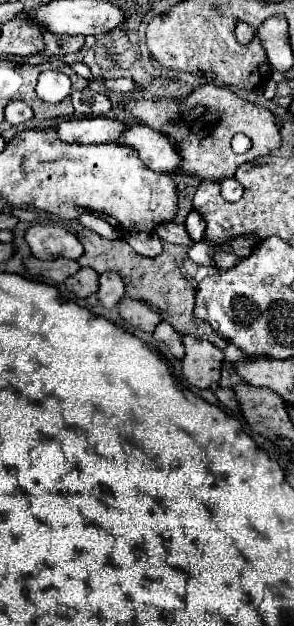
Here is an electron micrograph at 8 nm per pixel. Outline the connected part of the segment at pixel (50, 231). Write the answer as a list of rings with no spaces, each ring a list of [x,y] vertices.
[[[36,224],[26,232],[26,242],[32,250],[32,256],[40,260],[52,260],[60,256],[78,260],[82,256],[82,244],[78,238],[60,226]]]

